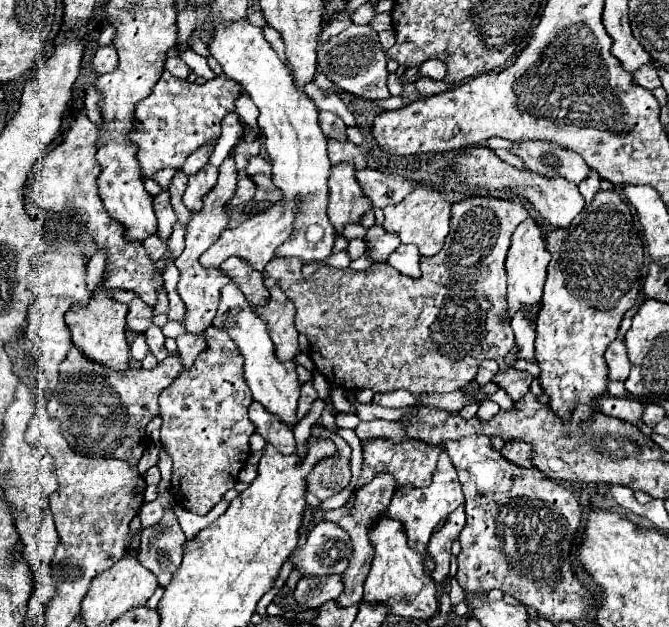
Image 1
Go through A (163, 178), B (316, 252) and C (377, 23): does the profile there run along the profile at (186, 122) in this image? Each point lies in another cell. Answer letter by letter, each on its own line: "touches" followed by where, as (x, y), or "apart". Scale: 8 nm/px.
A: touches (162, 168)
B: touches (231, 79)
C: apart

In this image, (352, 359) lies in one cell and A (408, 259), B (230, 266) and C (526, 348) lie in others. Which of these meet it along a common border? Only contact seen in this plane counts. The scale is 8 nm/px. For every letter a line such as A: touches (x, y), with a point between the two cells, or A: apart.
A: touches (407, 274)
B: touches (264, 280)
C: touches (512, 332)

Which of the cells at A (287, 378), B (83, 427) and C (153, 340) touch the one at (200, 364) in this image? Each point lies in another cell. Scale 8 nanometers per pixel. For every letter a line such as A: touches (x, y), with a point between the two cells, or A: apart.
A: touches (240, 354)
B: touches (162, 389)
C: apart

